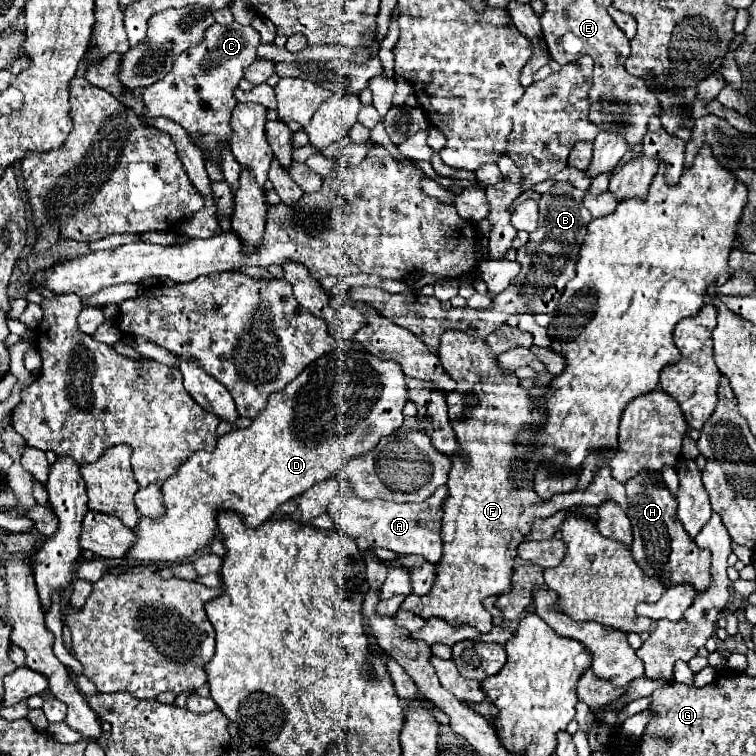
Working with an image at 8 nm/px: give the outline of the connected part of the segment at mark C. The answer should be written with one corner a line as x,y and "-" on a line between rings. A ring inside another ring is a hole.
236,22
230,26
210,26
206,30
204,42
180,54
166,78
144,88
144,114
148,114
150,118
164,116
180,124
190,134
192,142
202,150
204,160
210,160
220,168
218,144
222,142
224,146
228,146
228,138
232,136
230,116
238,104
234,90
244,76
244,66
250,66
254,62
258,44
260,34
252,26
242,26

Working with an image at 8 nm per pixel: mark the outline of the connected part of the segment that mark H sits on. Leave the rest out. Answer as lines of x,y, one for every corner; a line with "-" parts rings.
646,470
626,482
626,494
630,500
628,518
634,526
632,556
646,576
658,576
666,588
676,584
690,584
700,594
700,590
706,590
710,582
710,554
708,550
698,550
694,540
684,532
676,516
676,498
668,488
656,486
656,482
656,474

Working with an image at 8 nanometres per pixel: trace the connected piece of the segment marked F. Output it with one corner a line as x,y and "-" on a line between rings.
448,330
442,336
440,344
440,362
450,378
456,380
458,392
462,394
462,402
468,406
468,418
450,416
454,432
458,436
458,444
466,450
468,460
462,458
452,460
452,470
448,478
448,498
444,500
444,518
442,518
442,558
436,566
436,582
432,584
432,590
424,596
406,596
400,608
414,612
416,616
428,620
428,618
444,618
452,626
472,626
482,634
488,634
492,630
492,616
484,610
482,600
486,596
504,594
510,590
510,578
514,570
516,554
514,550
522,542
522,536
530,532
530,524
536,520
548,518
552,512
564,510
564,508
550,508
556,506
554,500
548,504
538,498
538,494
532,490
532,482
518,480
516,474
524,474
522,466
514,462
516,446
510,444
510,426
532,426
532,400
528,392
520,386
520,380
512,372
502,372
496,356
492,354
486,340
472,338
464,332

